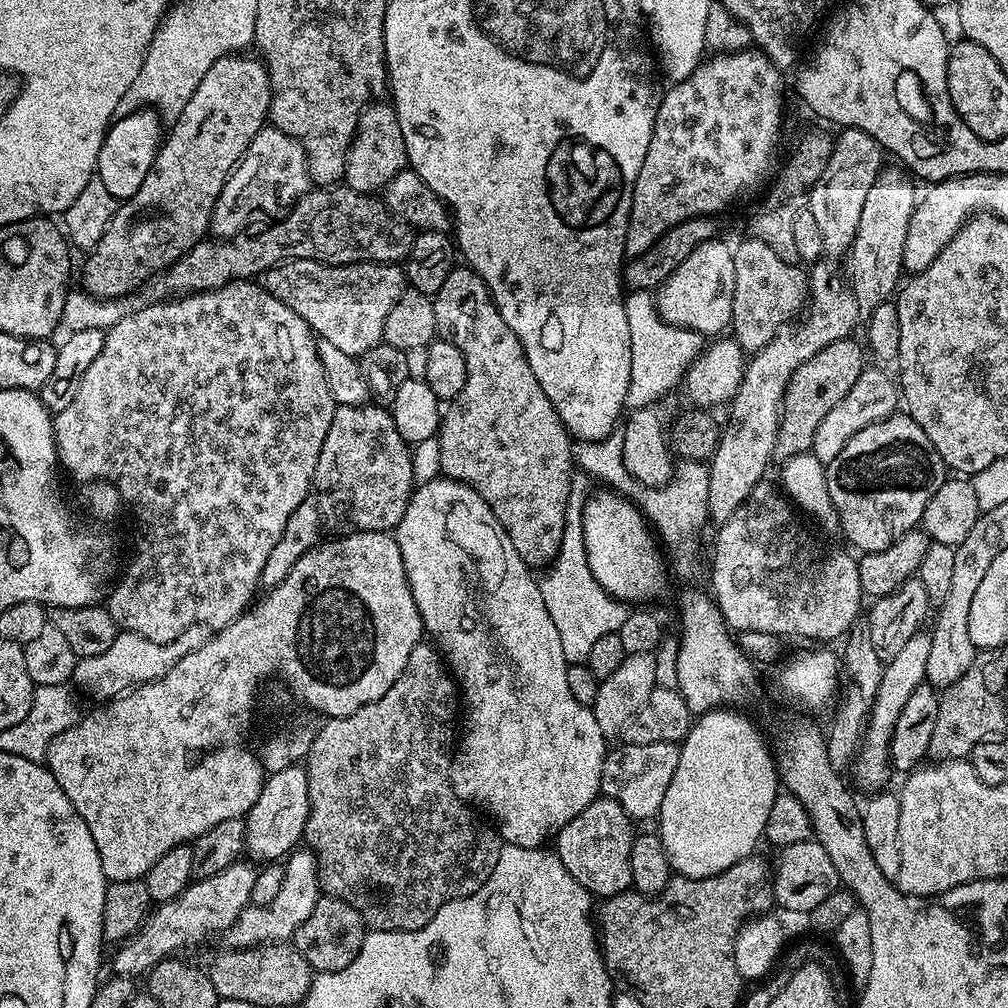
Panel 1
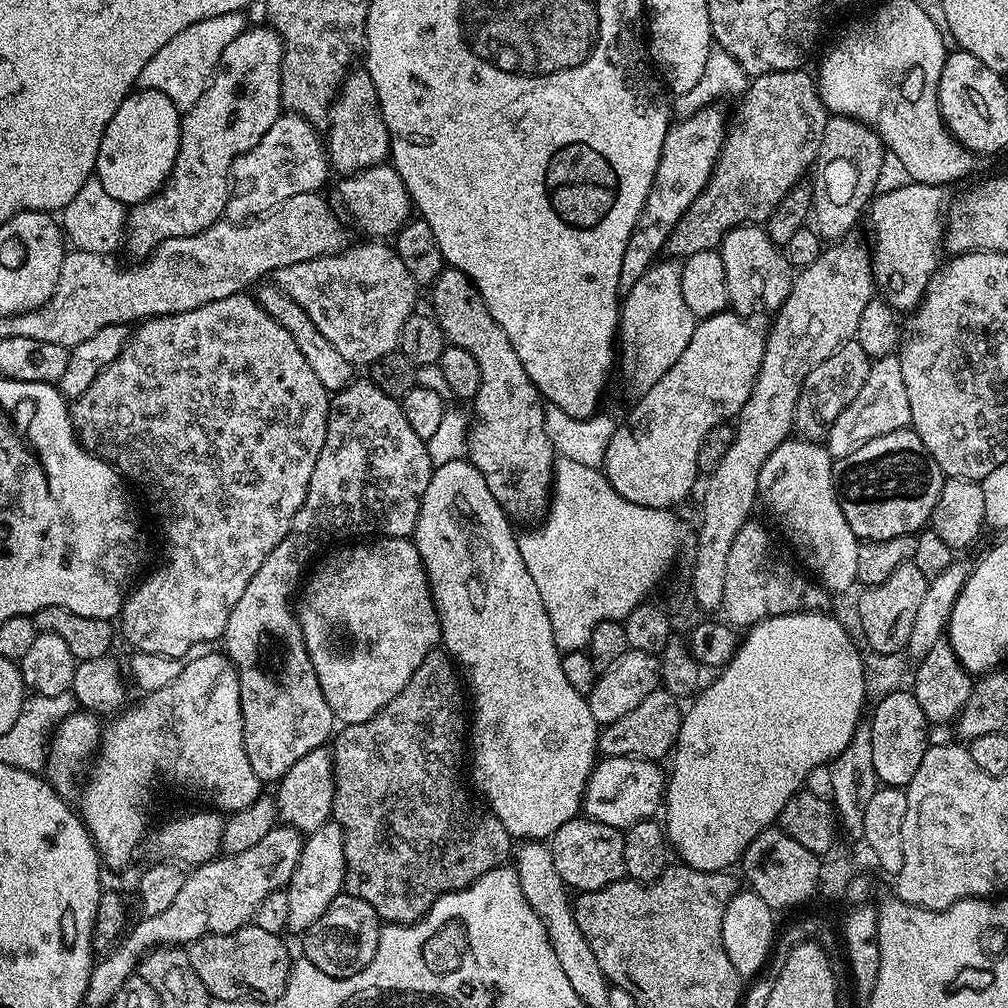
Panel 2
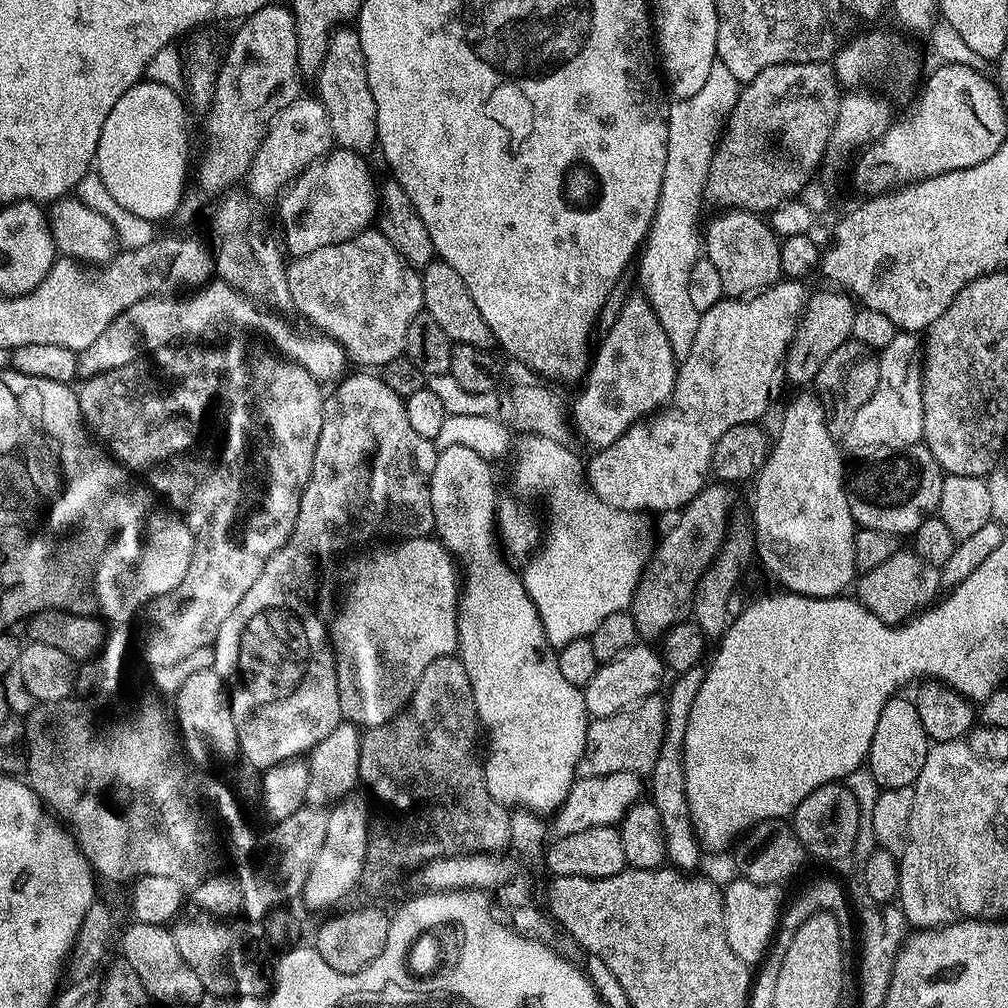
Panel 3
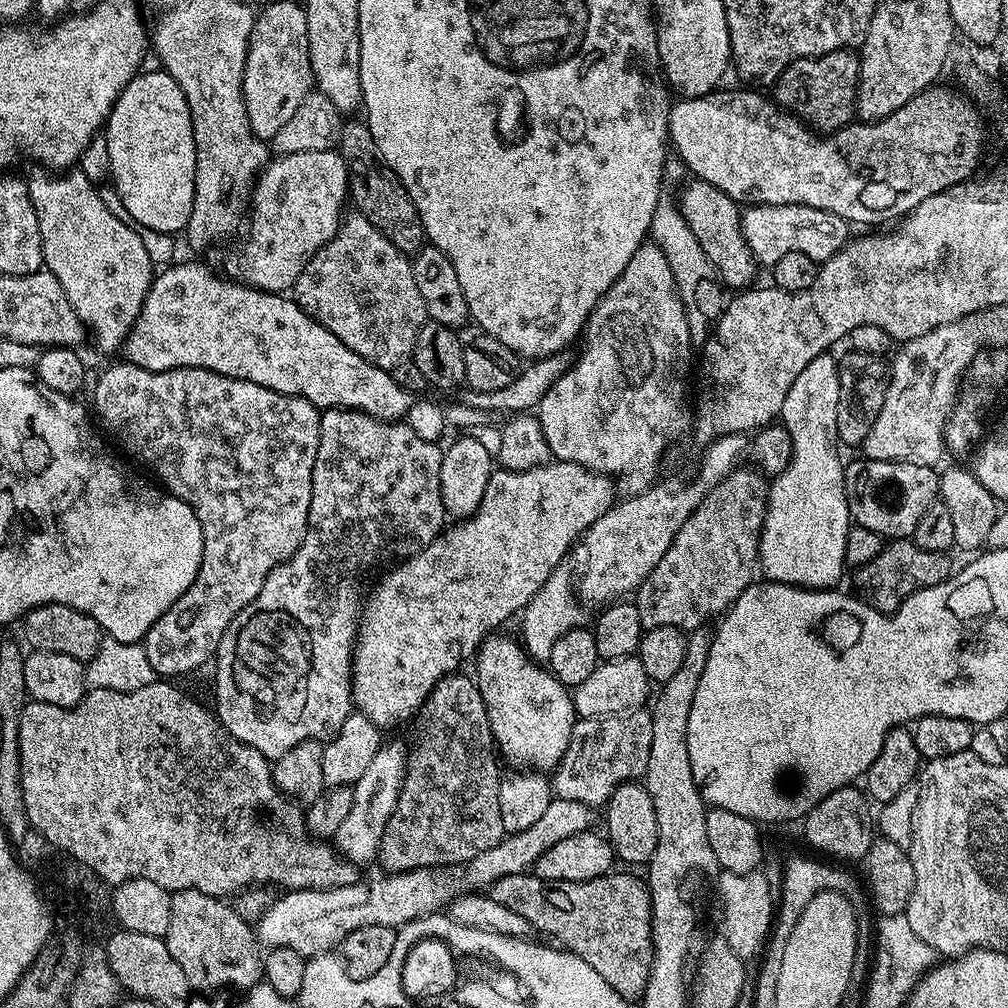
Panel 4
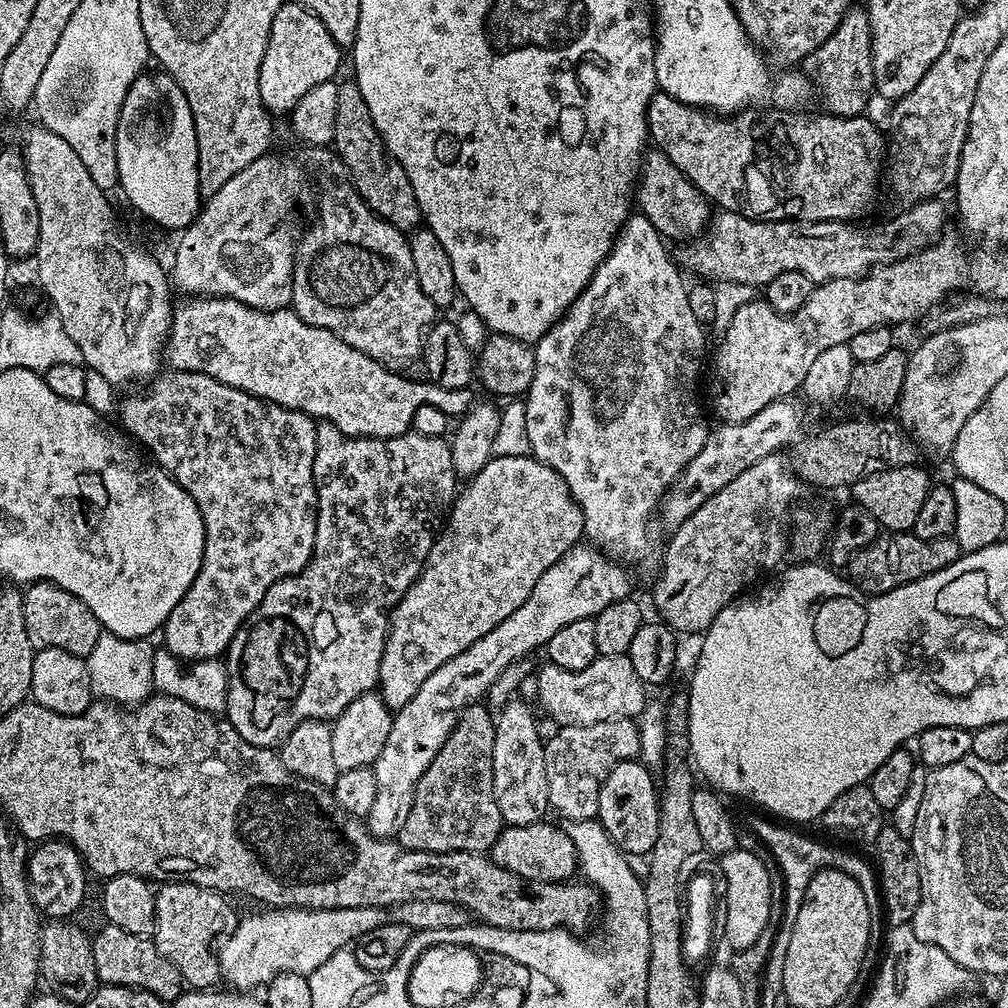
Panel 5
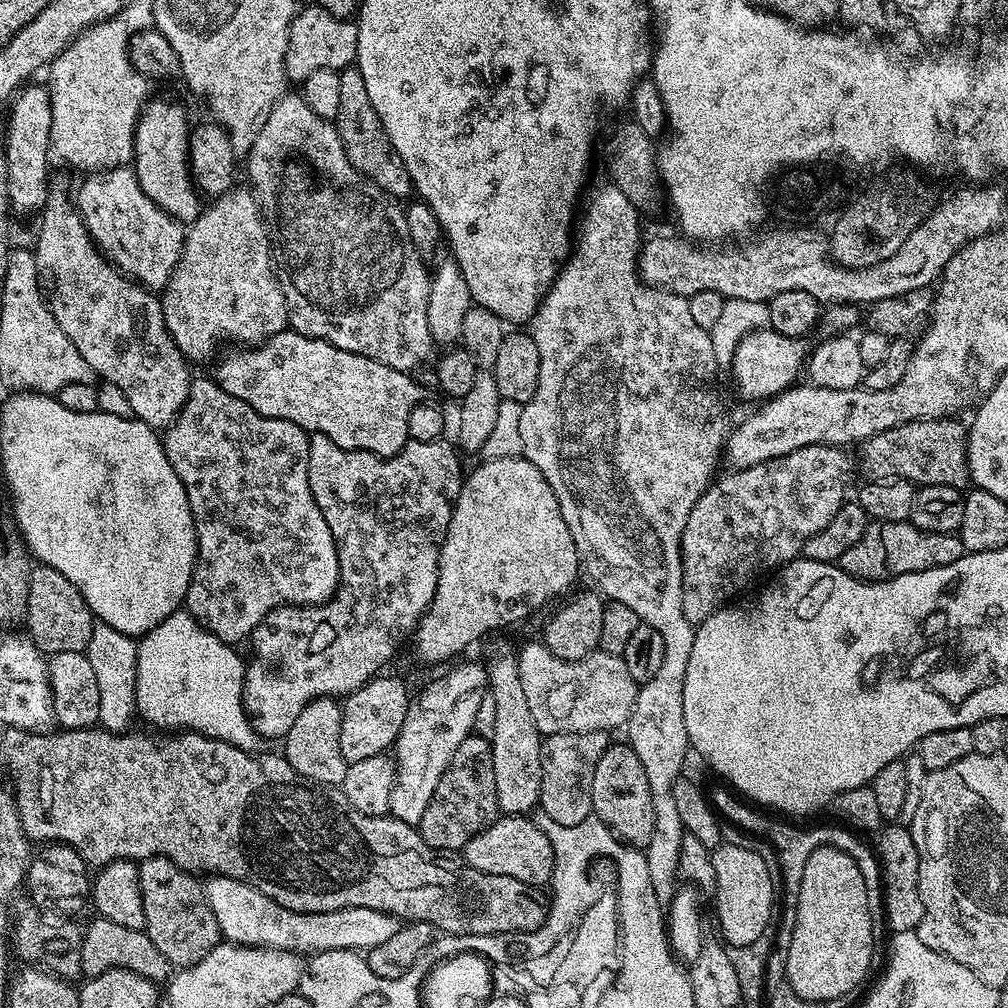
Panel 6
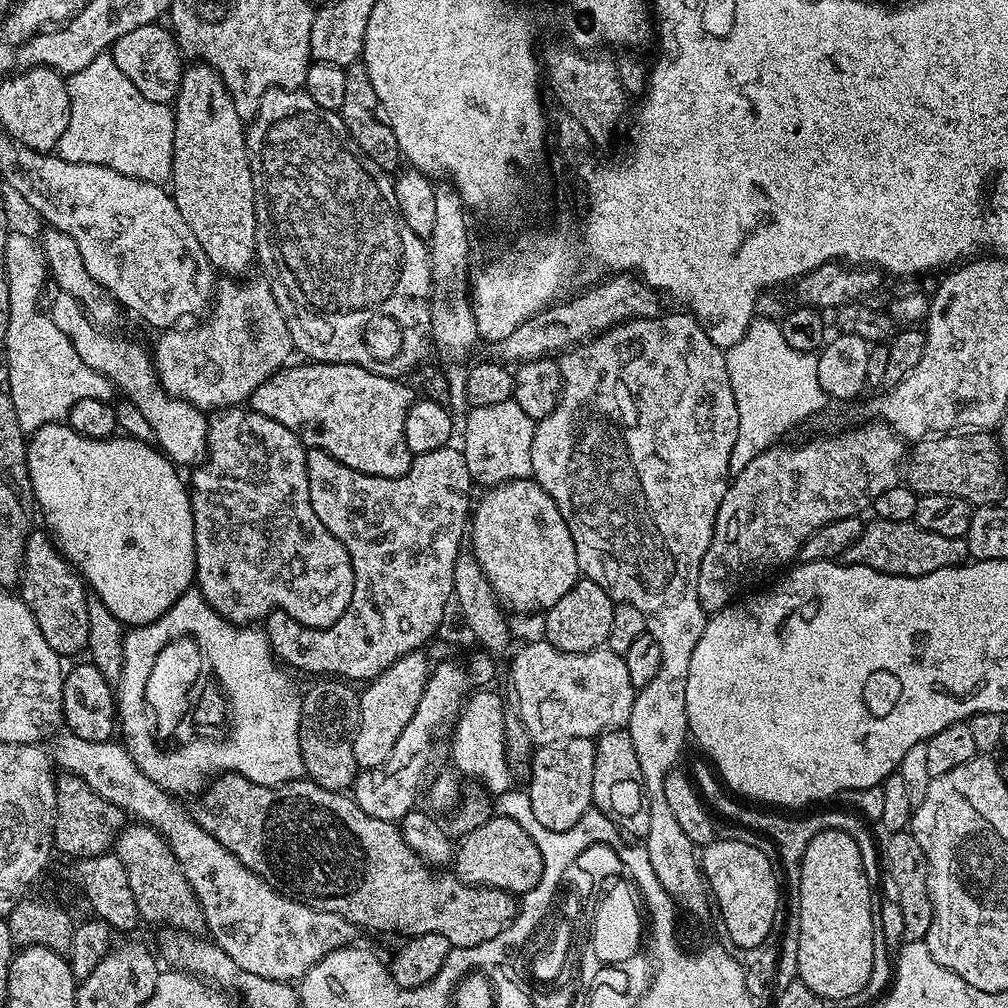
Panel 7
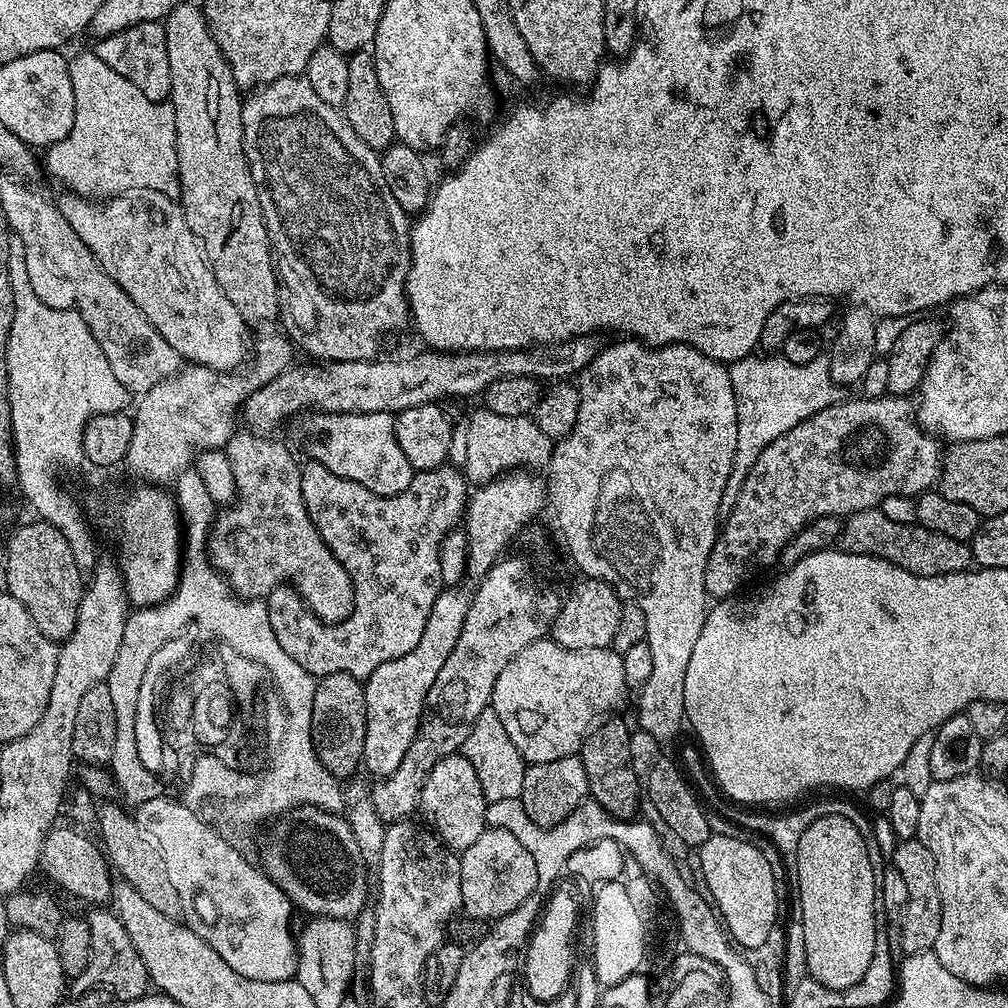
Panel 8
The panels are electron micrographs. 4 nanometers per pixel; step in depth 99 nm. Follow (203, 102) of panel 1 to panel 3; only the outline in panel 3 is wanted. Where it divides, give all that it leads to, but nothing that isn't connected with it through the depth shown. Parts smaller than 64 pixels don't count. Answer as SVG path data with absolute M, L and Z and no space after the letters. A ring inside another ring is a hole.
M273 2L270 6L255 12L253 16L247 17L237 28L240 29L233 34L232 45L225 56L223 53L222 63L216 73L216 89L206 112L208 122L204 126L208 141L204 144L204 155L200 158L200 165L197 168L195 165L194 168L194 184L196 180L197 186L208 196L214 192L223 193L231 186L237 185L234 183L238 180L243 181L247 177L254 154L258 146L262 146L277 114L286 106L290 106L290 102L299 100L302 95L302 73L298 66L298 34L291 7L279 8L279 3Z

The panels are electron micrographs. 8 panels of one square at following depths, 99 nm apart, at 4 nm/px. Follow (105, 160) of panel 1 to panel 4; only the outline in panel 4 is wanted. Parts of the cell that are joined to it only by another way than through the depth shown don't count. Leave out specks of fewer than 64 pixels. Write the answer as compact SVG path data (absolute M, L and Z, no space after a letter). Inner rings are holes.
M141 71L124 87L122 94L112 104L112 113L106 121L108 142L108 171L111 187L116 189L122 206L129 212L133 225L141 229L171 234L183 233L190 222L190 210L194 206L194 174L196 173L196 147L190 118L190 106L186 106L186 94L174 82L168 72Z

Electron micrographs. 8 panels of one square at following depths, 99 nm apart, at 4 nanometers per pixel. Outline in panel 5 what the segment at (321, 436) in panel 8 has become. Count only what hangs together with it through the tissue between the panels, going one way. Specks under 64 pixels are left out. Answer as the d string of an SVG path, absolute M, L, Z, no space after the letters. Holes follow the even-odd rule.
M202 296L185 301L185 304L177 303L172 314L172 328L166 343L169 369L206 374L270 404L304 412L317 421L328 420L347 436L394 438L411 429L414 410L418 410L418 406L438 406L448 417L459 418L466 415L474 403L471 387L446 390L431 382L408 381L399 371L384 368L374 362L374 358L346 346L346 342L330 334L330 330L310 326L291 307L263 312L221 296Z

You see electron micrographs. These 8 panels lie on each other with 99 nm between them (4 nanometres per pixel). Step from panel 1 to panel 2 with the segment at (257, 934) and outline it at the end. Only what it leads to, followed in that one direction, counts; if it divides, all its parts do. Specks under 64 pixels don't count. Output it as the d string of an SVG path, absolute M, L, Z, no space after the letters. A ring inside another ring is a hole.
M325 826L307 833L304 849L300 852L300 861L292 875L292 881L286 889L290 898L288 928L303 934L308 931L322 914L326 906L341 895L344 888L344 832L338 826Z

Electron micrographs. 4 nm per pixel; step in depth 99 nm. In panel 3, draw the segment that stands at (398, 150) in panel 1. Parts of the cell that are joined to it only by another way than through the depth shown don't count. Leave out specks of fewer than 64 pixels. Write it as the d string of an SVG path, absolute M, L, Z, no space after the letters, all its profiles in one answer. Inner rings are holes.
M341 26L328 38L328 49L319 72L314 77L315 95L330 118L330 130L337 148L367 153L367 148L375 149L376 119L378 110L374 96L370 94L370 84L366 78L366 58L362 54L359 31L352 26Z

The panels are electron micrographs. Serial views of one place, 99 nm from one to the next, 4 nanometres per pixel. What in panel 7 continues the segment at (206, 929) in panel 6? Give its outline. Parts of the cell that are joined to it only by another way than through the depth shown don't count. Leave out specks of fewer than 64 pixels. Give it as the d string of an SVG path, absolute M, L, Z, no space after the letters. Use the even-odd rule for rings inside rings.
M136 824L129 827L123 834L117 836L114 845L114 855L126 868L126 874L130 878L130 891L134 893L134 902L138 906L141 917L152 924L164 924L165 929L185 932L187 934L200 934L205 931L204 915L200 909L198 898L181 870L180 863L174 858L170 846L165 842L163 836L147 825Z

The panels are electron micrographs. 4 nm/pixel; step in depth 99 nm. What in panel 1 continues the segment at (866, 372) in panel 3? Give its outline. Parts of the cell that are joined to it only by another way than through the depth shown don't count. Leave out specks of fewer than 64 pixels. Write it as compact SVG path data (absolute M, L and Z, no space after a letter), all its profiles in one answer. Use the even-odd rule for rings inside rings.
M855 339L830 342L814 358L802 362L798 370L794 370L786 390L784 401L780 407L780 425L776 434L775 455L781 461L789 460L792 456L803 456L812 447L814 430L818 430L818 422L850 394L850 386L858 382L858 374L862 374L866 367L866 352L863 347L855 344Z

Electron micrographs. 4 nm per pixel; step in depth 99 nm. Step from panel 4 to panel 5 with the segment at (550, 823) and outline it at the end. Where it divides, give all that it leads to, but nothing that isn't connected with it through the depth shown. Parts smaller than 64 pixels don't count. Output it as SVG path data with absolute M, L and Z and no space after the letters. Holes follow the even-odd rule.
M273 908L239 921L234 934L219 945L220 975L236 990L263 989L280 972L311 976L335 952L355 945L361 936L385 923L383 908Z

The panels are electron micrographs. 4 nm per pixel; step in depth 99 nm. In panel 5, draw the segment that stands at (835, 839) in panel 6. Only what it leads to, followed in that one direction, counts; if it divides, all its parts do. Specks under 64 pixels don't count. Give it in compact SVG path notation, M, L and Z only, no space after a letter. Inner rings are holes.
M756 820L752 828L756 831L757 838L776 855L776 864L780 867L780 876L784 886L784 913L781 916L779 913L778 934L774 938L774 946L768 955L772 959L772 964L780 964L780 956L786 956L786 950L790 947L790 934L794 930L794 922L798 922L798 906L802 906L806 886L810 886L810 878L814 878L814 874L818 874L821 868L840 868L846 874L850 874L854 882L858 882L858 886L862 886L863 890L868 892L868 896L872 896L872 888L878 884L878 876L873 865L869 861L867 864L862 857L855 856L852 852L843 852L840 848L831 848L830 845L823 844L822 841L815 840L812 836L803 836L800 833L803 831L795 827L768 820Z

